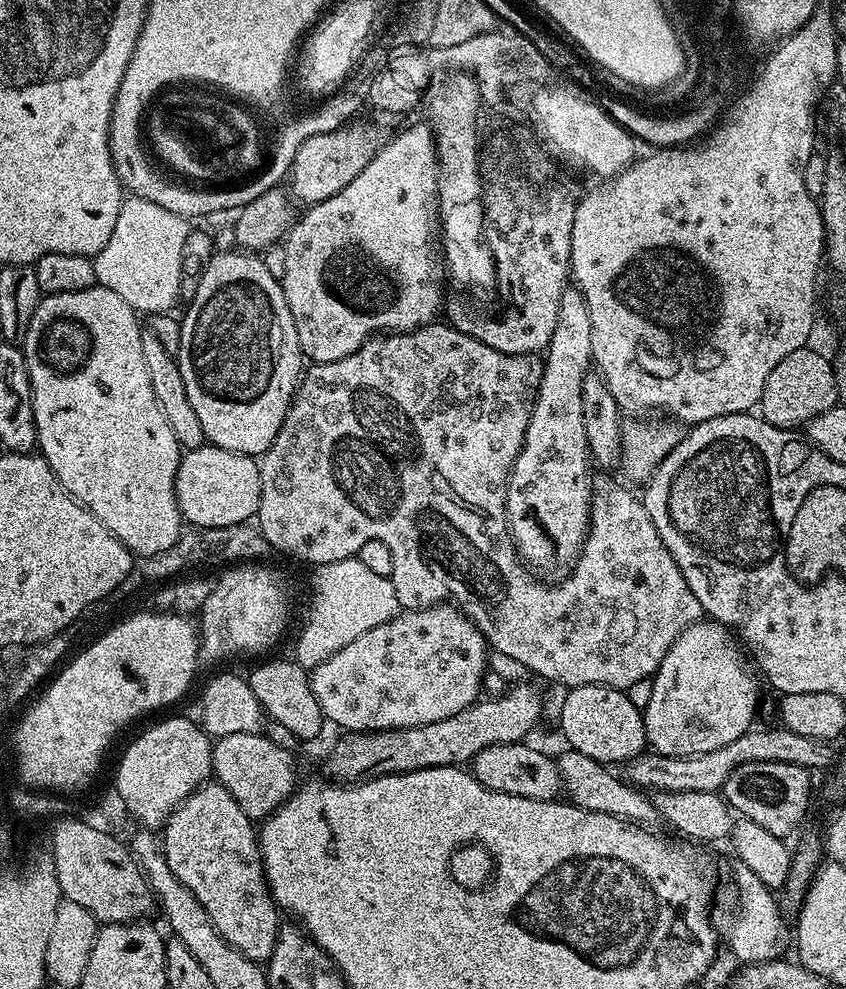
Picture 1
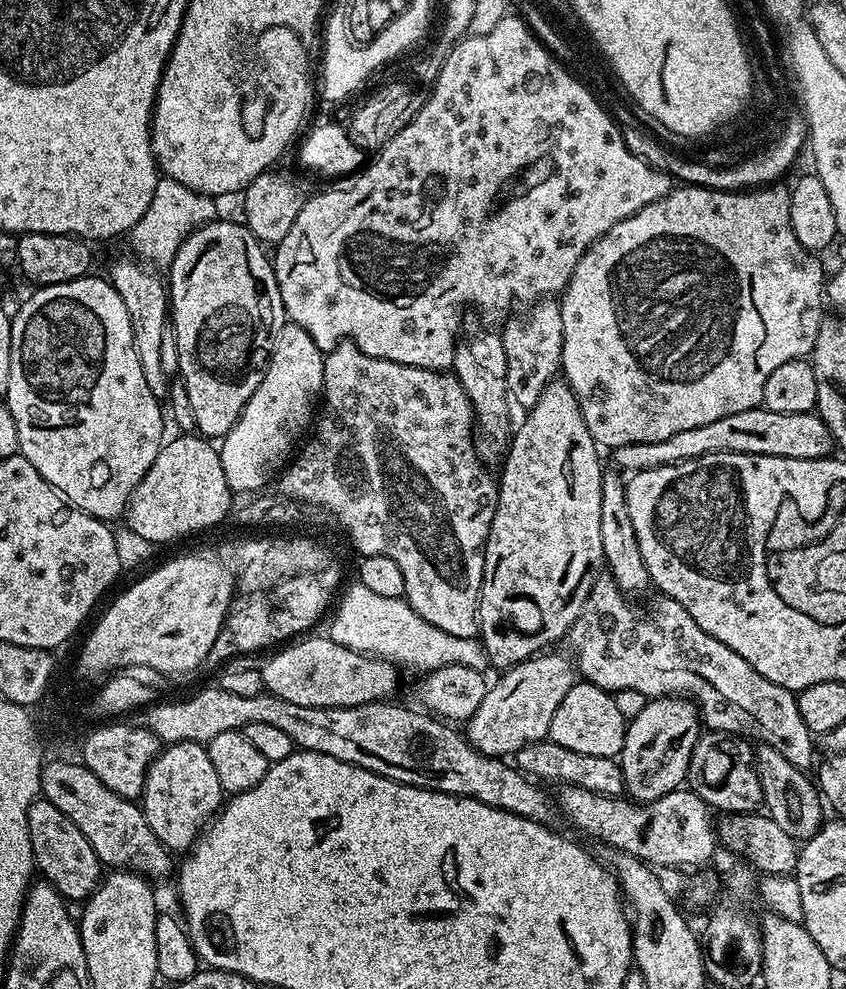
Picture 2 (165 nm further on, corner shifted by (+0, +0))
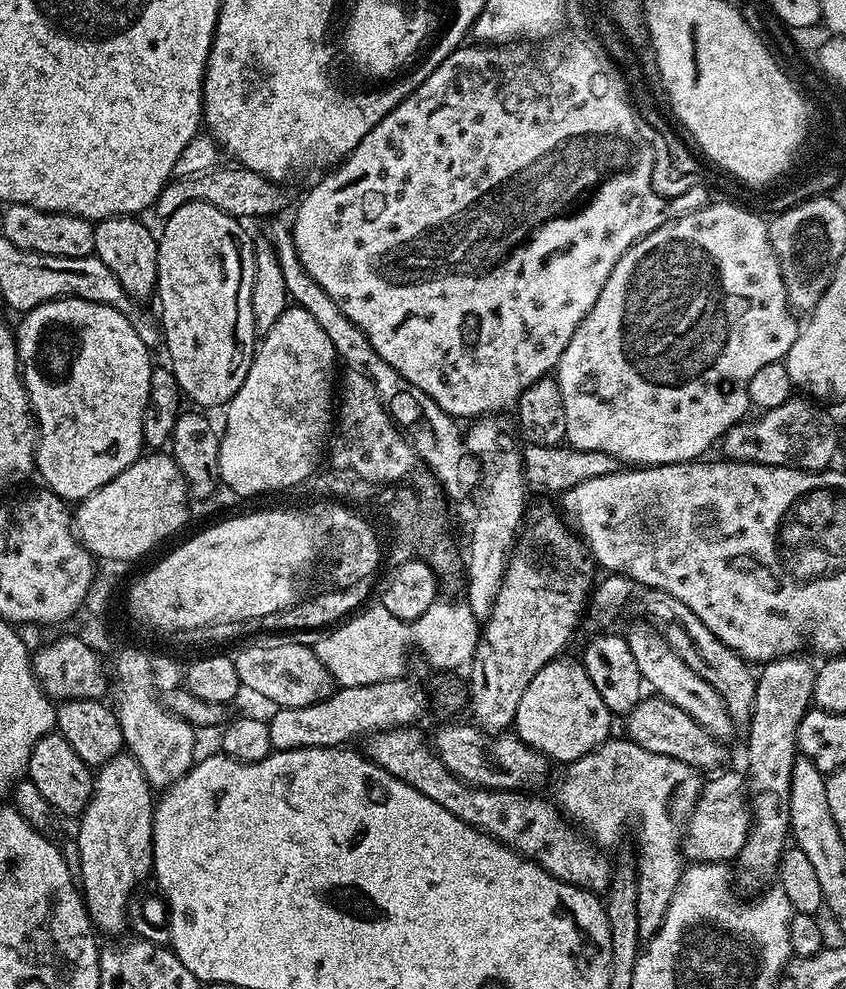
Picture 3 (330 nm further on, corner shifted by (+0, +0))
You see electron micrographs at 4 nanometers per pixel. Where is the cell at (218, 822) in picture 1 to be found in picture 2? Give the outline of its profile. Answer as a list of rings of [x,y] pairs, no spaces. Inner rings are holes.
[[[189,740],[169,744],[148,767],[142,793],[144,817],[150,830],[154,830],[165,848],[173,853],[184,854],[191,849],[225,800],[224,787],[218,782],[218,770],[214,770],[214,762],[210,762],[210,754],[203,744]]]

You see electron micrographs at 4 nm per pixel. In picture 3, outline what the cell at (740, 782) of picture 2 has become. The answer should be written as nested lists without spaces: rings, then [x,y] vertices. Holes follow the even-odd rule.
[[[655,694],[645,695],[626,714],[628,720],[627,739],[634,741],[642,750],[650,750],[654,754],[666,754],[670,758],[678,758],[678,762],[686,762],[701,770],[719,769],[724,760],[725,745],[715,740],[686,710],[678,710],[669,700],[663,700]]]

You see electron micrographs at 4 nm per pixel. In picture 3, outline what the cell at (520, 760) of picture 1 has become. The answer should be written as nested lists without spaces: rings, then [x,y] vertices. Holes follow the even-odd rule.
[[[721,771],[719,774],[716,774],[721,774],[721,776],[716,776],[713,778],[713,780],[709,779],[707,783],[705,783],[704,791],[700,794],[700,801],[698,801],[698,803],[694,806],[694,810],[692,811],[692,817],[688,819],[684,839],[682,841],[682,851],[689,861],[703,862],[705,864],[719,864],[721,862],[726,862],[735,859],[735,856],[740,853],[740,851],[742,850],[742,846],[744,845],[744,842],[748,837],[748,827],[752,825],[752,814],[750,811],[750,803],[746,795],[745,777],[741,775],[741,773],[739,776],[739,774],[736,772],[723,772],[724,771]]]

